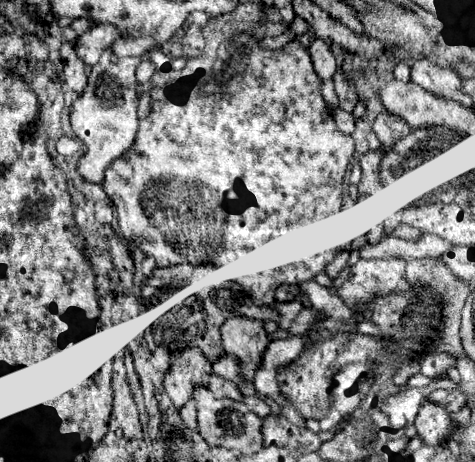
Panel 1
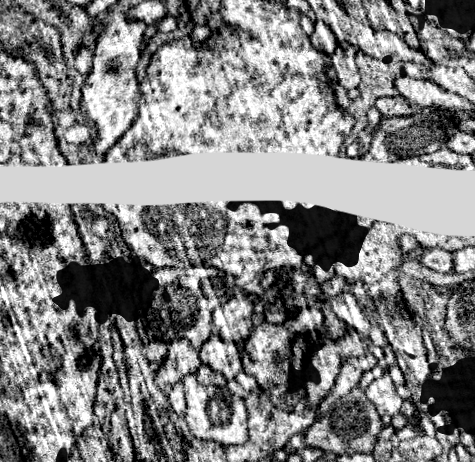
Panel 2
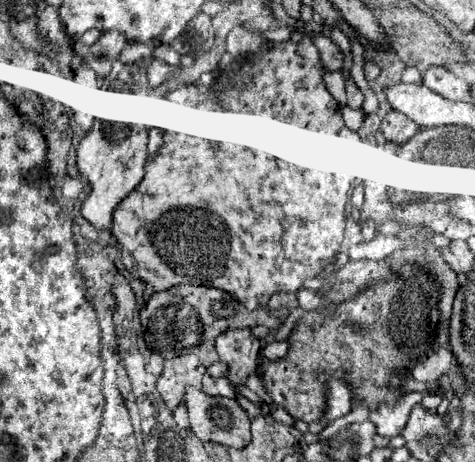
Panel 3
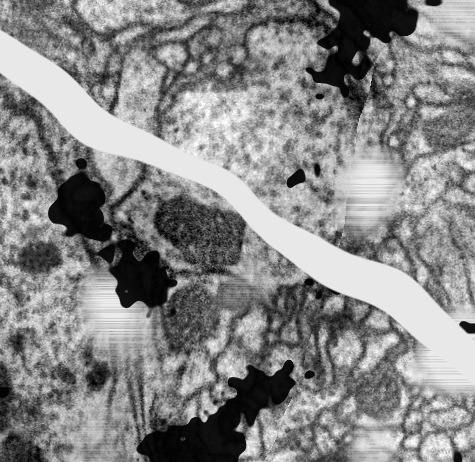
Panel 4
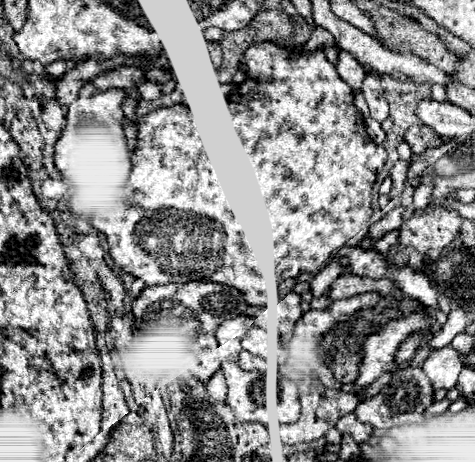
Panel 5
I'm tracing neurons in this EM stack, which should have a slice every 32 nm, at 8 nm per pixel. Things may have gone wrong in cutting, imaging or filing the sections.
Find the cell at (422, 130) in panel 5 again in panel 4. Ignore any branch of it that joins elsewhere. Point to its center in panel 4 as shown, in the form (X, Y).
(427, 94)

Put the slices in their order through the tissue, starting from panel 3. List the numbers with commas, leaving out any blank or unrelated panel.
3, 1, 5, 2, 4

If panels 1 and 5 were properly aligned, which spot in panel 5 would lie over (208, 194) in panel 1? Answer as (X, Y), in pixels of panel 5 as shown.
(206, 222)

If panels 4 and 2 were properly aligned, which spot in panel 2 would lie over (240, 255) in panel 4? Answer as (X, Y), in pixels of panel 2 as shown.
(224, 247)

